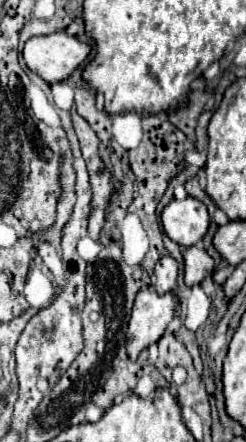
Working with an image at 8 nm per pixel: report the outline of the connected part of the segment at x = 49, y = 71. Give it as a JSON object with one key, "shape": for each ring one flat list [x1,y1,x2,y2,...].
{"shape":[[65,31,31,37,23,47,27,67,47,83,59,83,73,75,73,71,89,57,91,45,69,37]]}

